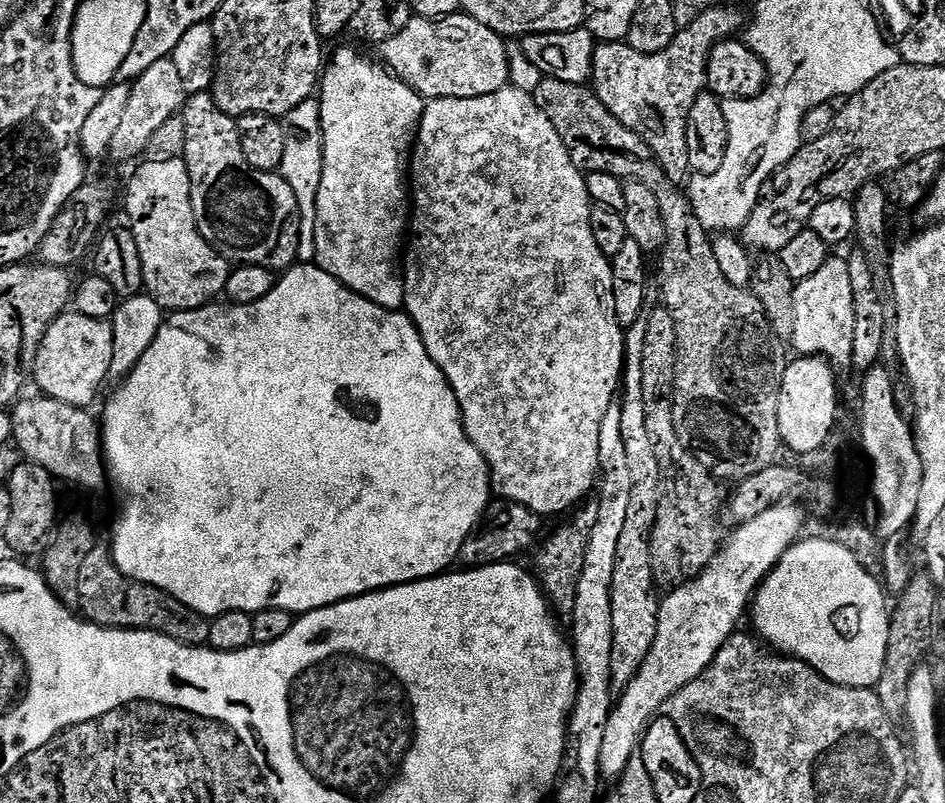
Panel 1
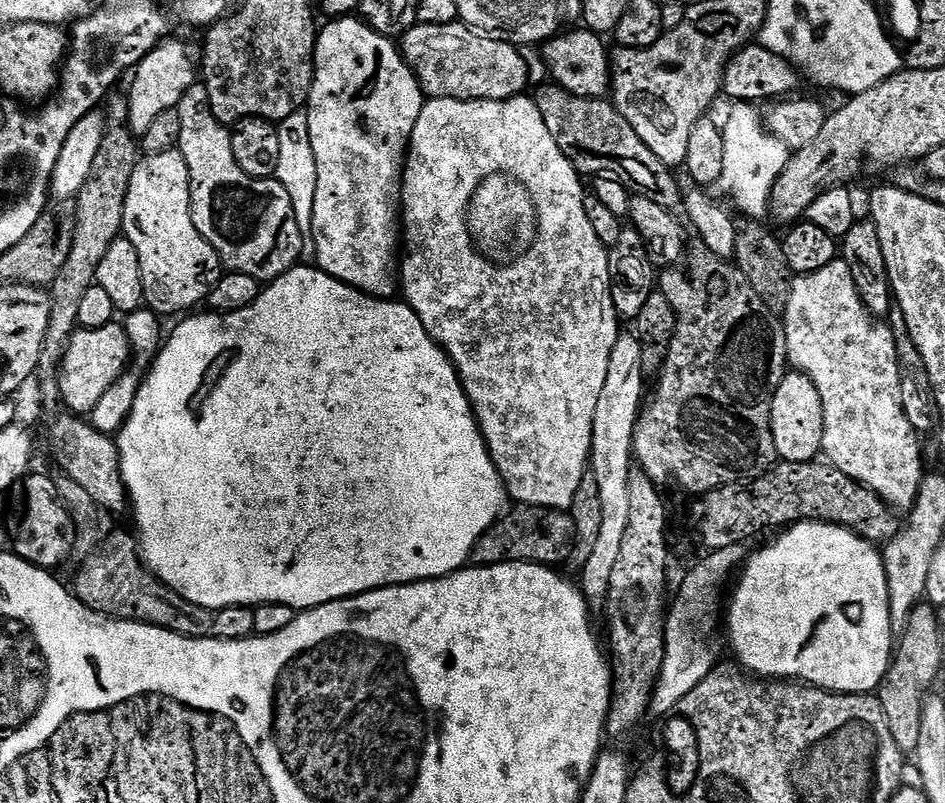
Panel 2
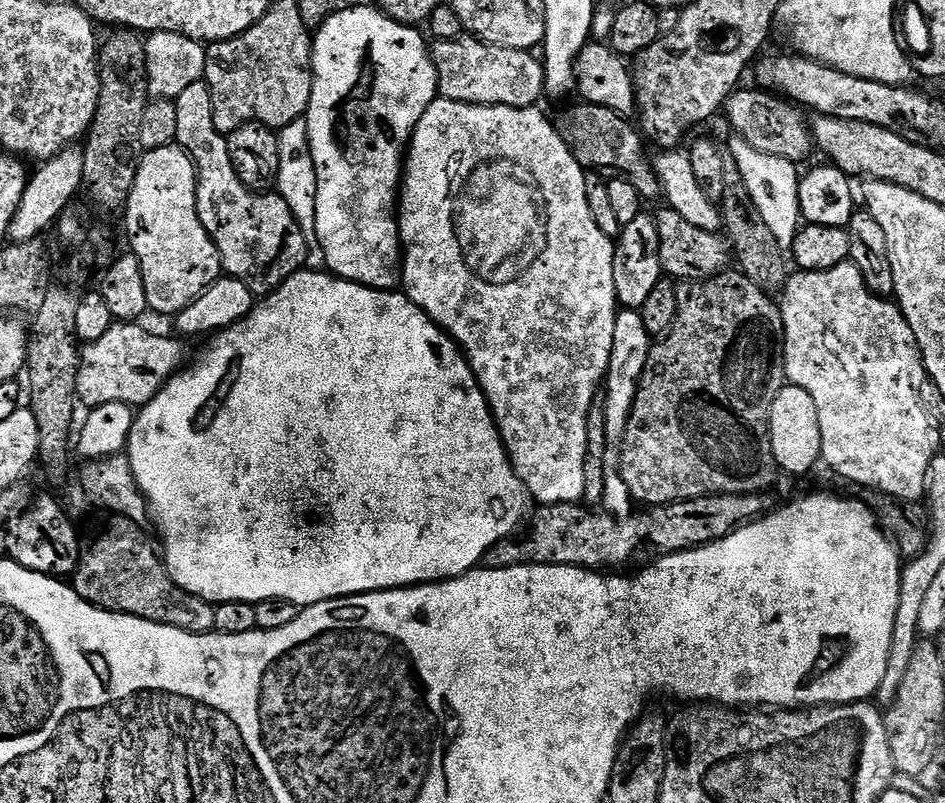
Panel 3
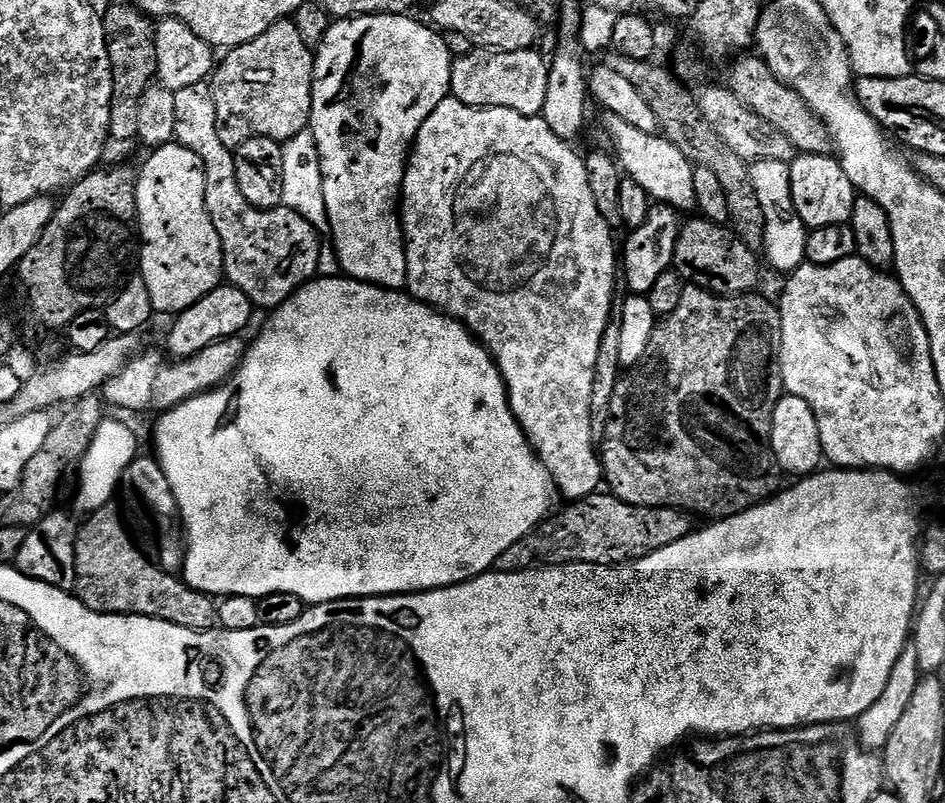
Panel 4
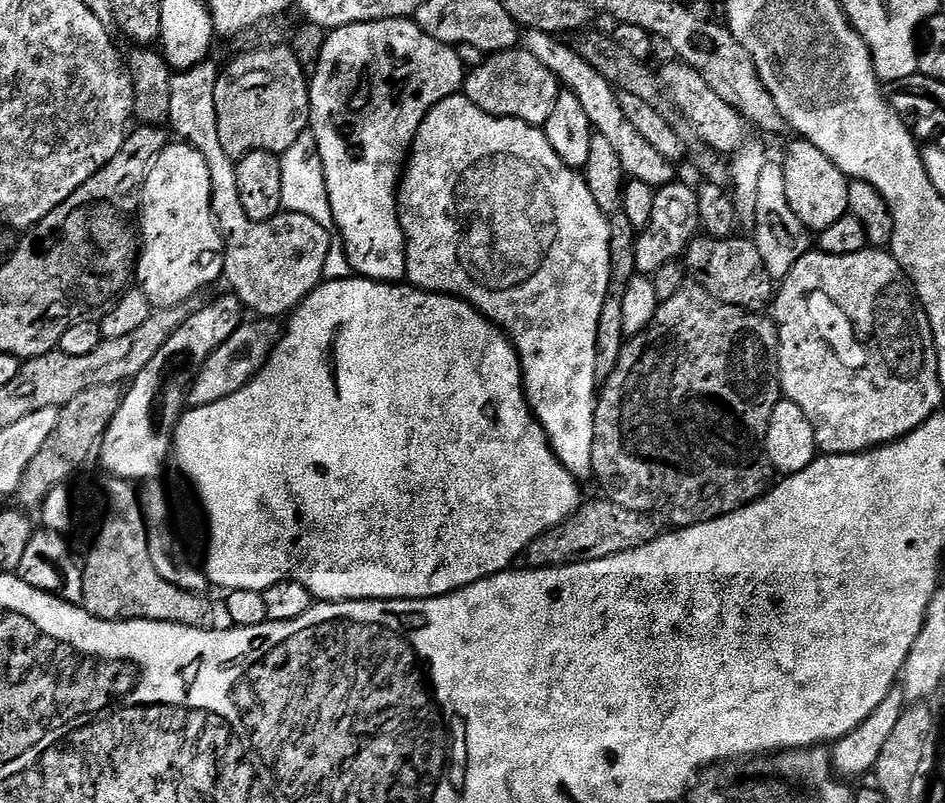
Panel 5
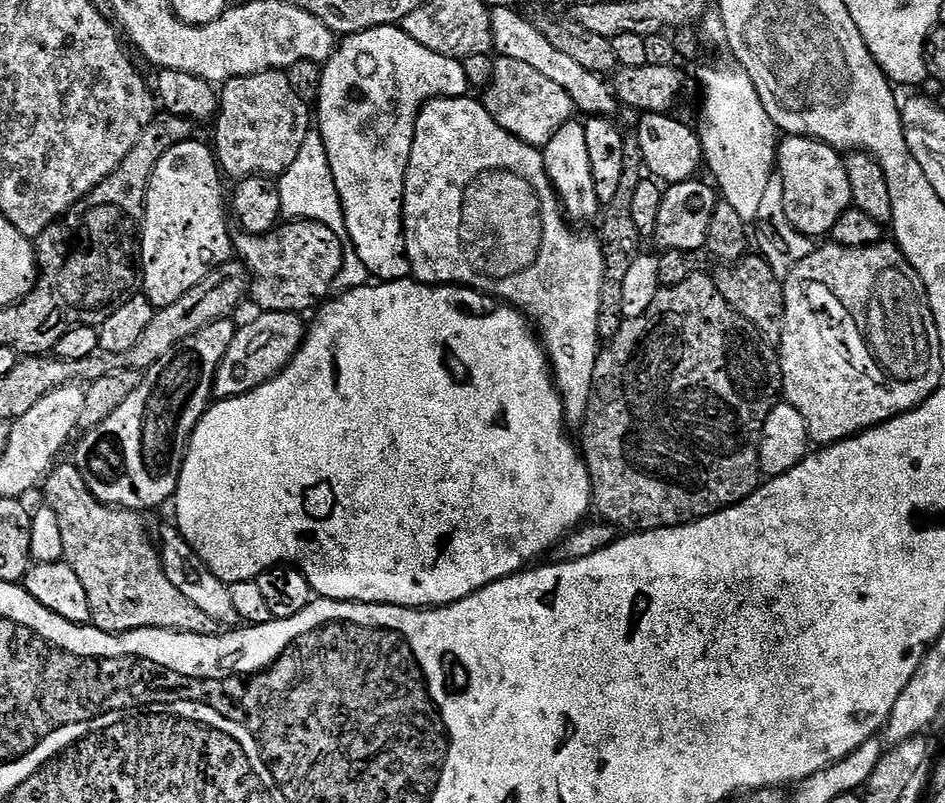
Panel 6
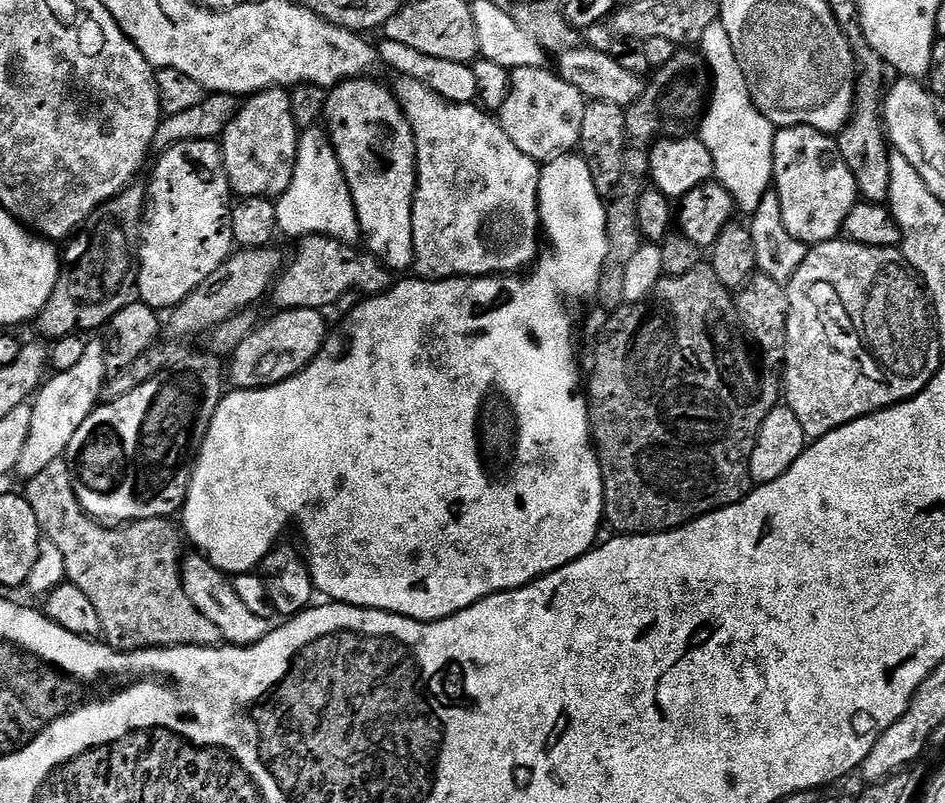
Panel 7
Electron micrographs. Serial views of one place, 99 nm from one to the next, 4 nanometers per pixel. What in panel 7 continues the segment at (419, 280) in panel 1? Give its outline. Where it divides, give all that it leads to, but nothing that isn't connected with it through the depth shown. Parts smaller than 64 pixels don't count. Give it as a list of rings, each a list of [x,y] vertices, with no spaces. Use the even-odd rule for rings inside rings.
[[[400,76],[394,84],[394,95],[404,111],[404,117],[410,122],[412,133],[416,139],[416,193],[412,199],[412,229],[414,230],[414,272],[417,277],[426,280],[451,280],[469,276],[506,276],[520,274],[536,263],[542,248],[542,225],[540,223],[540,203],[538,202],[538,182],[540,181],[541,165],[531,160],[502,130],[499,119],[493,118],[483,107],[475,103],[454,104],[443,98],[435,90],[429,88],[413,76]]]

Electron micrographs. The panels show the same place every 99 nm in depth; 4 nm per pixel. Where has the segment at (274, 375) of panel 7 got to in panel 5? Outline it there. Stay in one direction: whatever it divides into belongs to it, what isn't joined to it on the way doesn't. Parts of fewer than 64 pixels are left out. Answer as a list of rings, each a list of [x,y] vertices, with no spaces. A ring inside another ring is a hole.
[[[252,318],[241,324],[210,358],[200,367],[200,373],[192,381],[188,388],[186,404],[188,408],[201,408],[202,406],[214,406],[214,402],[222,402],[222,398],[230,398],[230,394],[238,394],[242,386],[246,386],[262,370],[262,366],[268,361],[268,355],[272,353],[278,339],[278,328],[268,318]]]

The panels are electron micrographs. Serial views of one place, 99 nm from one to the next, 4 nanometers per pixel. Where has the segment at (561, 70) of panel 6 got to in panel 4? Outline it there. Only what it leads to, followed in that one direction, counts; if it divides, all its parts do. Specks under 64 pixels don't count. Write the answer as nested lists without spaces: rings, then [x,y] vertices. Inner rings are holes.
[[[604,112],[602,118],[605,130],[616,143],[615,159],[626,173],[627,179],[638,182],[638,186],[642,186],[642,190],[646,190],[653,201],[668,204],[677,210],[695,209],[694,165],[686,158],[686,154],[682,154],[682,150],[678,150],[674,142],[667,140],[663,134],[646,134],[635,126],[630,126],[630,122],[622,122],[622,118],[613,112]]]

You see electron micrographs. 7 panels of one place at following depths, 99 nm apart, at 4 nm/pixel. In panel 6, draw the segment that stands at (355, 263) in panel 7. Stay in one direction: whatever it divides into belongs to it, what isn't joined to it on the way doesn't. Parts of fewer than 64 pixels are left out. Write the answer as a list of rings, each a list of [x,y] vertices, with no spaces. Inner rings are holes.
[[[293,219],[281,223],[273,232],[250,234],[240,232],[234,240],[234,252],[248,270],[250,277],[250,300],[257,304],[260,312],[311,313],[317,306],[329,299],[328,291],[344,268],[346,245],[334,235],[334,230],[313,220]]]

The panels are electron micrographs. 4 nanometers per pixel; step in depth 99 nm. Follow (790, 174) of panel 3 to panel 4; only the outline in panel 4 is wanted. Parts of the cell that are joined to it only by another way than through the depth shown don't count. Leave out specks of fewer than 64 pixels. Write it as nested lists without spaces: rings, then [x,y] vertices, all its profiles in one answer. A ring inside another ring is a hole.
[[[758,160],[751,165],[750,171],[764,215],[762,252],[768,255],[769,262],[778,271],[791,274],[805,263],[804,251],[809,229],[805,228],[802,218],[798,218],[798,210],[794,210],[790,194],[790,167],[783,160]]]

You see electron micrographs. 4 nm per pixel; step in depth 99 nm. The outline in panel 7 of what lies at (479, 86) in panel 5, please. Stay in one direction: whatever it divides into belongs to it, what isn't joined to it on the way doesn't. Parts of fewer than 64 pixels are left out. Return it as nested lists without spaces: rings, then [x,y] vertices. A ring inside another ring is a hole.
[[[542,68],[511,69],[511,80],[506,100],[498,111],[502,130],[531,160],[547,162],[556,156],[571,153],[580,143],[582,118],[586,98],[570,82],[566,82],[555,71]]]

